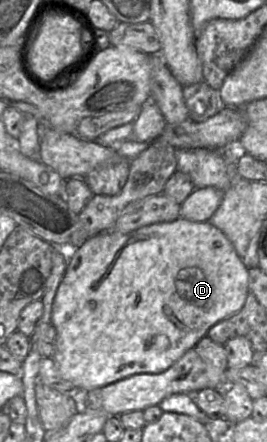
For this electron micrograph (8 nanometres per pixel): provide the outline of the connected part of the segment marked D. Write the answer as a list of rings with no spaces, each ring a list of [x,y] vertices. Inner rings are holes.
[[[182,217],[169,222],[143,226],[130,233],[103,231],[90,237],[81,247],[68,252],[66,272],[56,292],[51,323],[56,330],[56,350],[53,360],[61,377],[70,381],[79,393],[101,388],[136,374],[160,374],[170,368],[187,351],[194,349],[210,328],[235,315],[244,306],[249,294],[248,268],[224,233],[207,222],[194,222]]]

